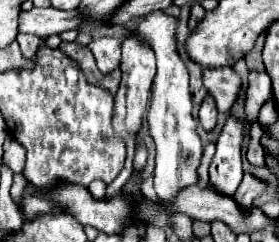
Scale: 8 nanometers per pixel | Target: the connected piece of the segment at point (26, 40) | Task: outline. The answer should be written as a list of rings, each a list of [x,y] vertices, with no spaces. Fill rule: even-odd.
[[[20,33],[18,35],[18,45],[20,45],[20,51],[26,59],[34,57],[34,53],[38,51],[38,47],[44,43],[42,37],[36,37],[36,35],[26,35],[26,33]]]

